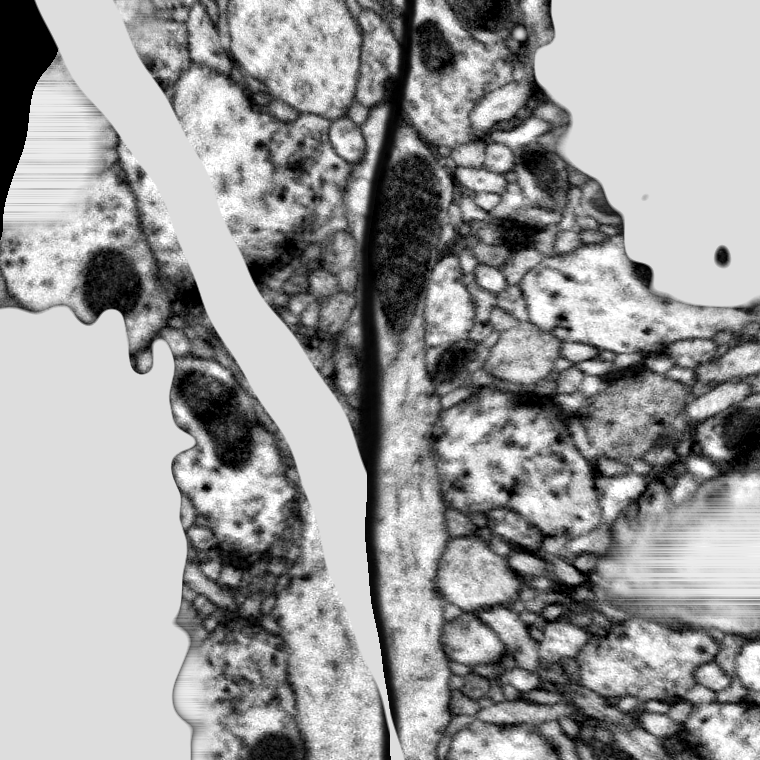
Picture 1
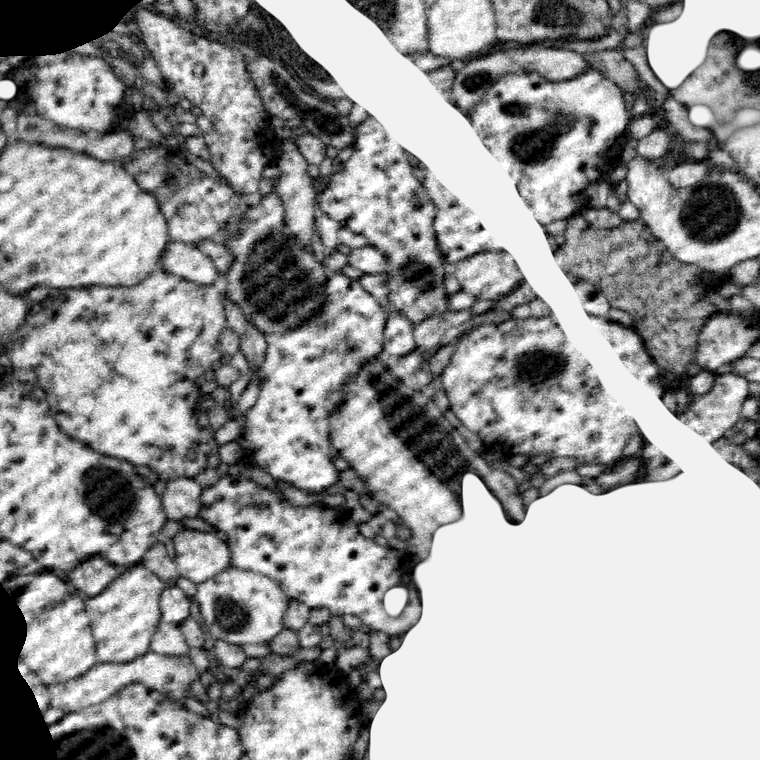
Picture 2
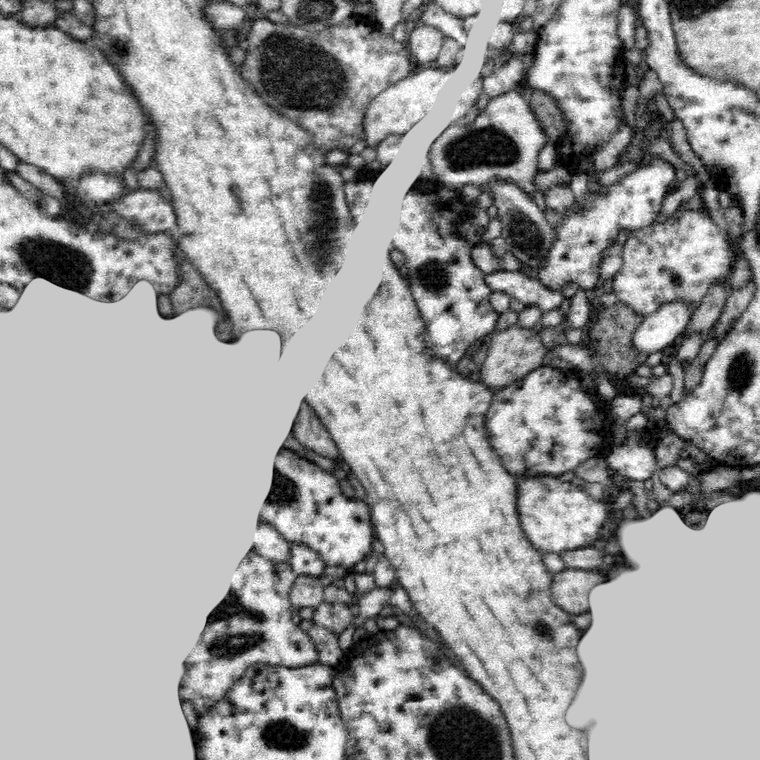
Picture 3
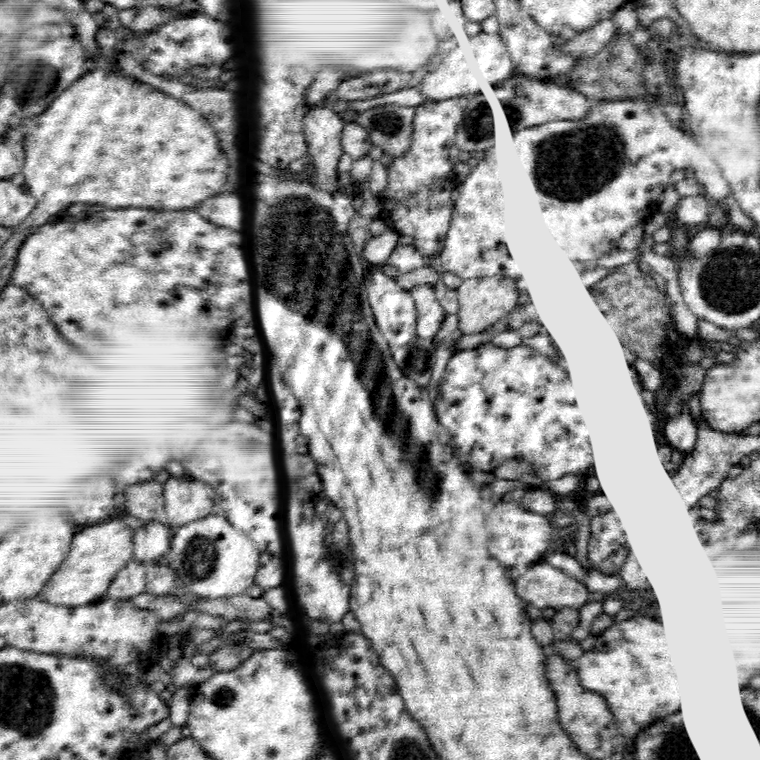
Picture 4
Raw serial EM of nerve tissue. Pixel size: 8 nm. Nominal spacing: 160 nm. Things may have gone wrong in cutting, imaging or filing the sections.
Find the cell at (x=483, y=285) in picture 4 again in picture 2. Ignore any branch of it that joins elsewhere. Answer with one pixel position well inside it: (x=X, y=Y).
(x=489, y=276)

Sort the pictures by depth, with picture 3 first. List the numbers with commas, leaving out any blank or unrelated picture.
3, 1, 4, 2

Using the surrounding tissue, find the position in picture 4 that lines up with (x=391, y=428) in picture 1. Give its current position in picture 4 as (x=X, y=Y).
(x=401, y=426)

